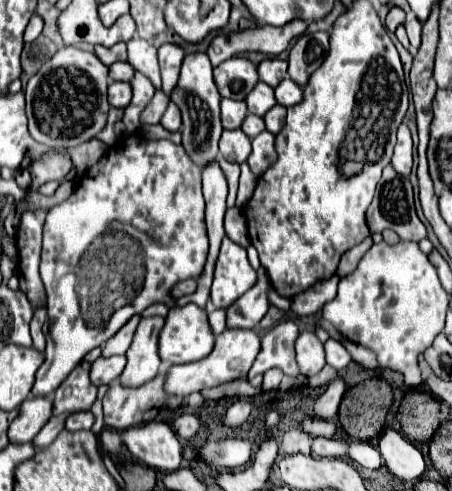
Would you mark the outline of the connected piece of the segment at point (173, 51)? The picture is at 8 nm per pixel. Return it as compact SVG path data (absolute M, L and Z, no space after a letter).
M165 43L159 47L159 65L161 65L161 77L163 77L163 91L169 95L171 87L175 87L179 79L179 67L185 57L185 51L179 45Z

